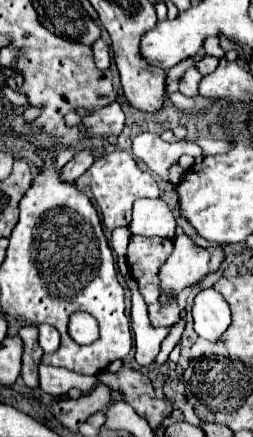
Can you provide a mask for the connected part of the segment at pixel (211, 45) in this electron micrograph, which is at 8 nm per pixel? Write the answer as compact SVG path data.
M216 36L207 37L204 41L203 48L207 55L215 56L218 59L225 57L226 52L219 45L219 38Z

